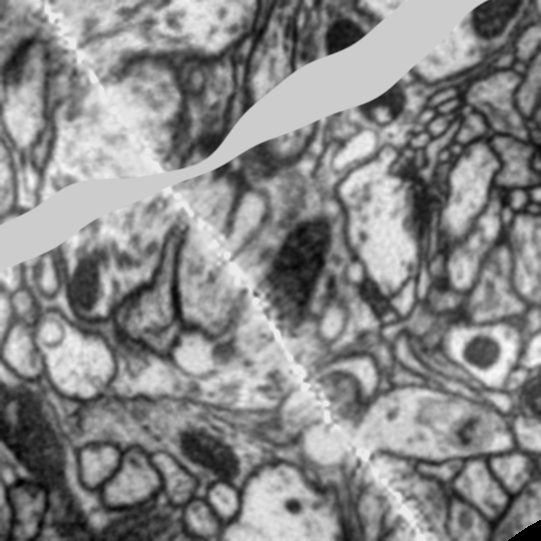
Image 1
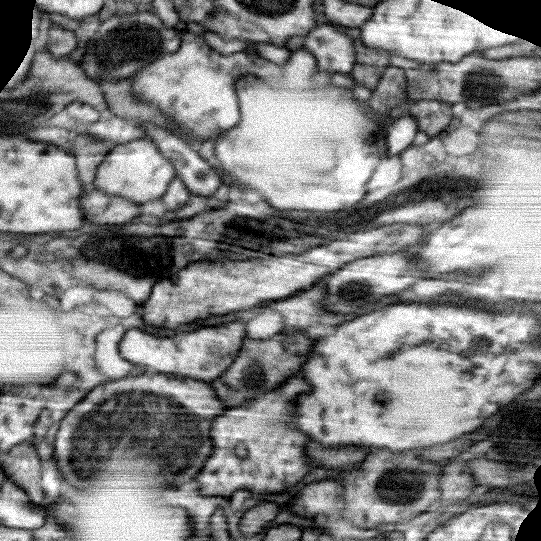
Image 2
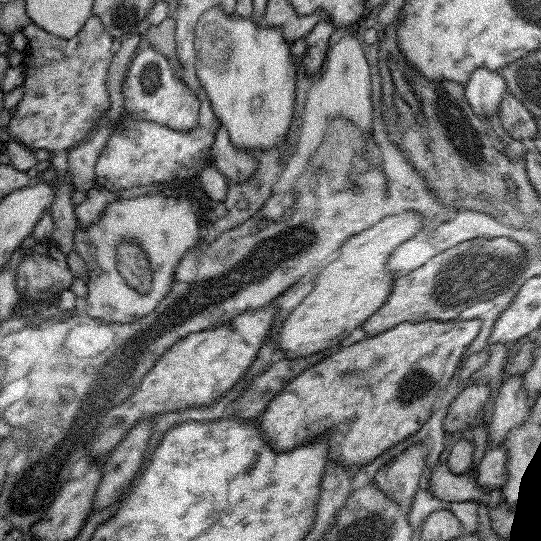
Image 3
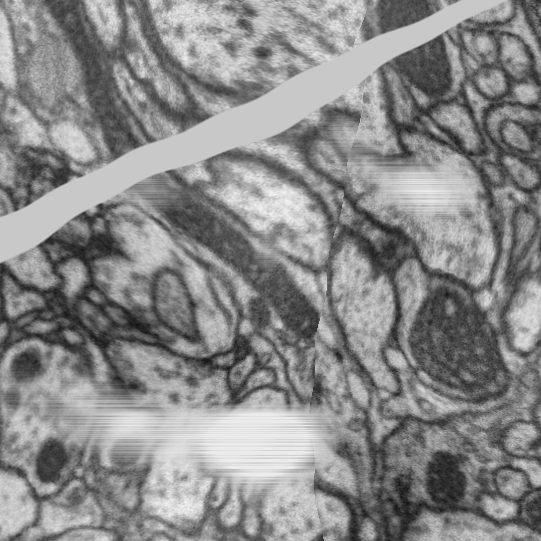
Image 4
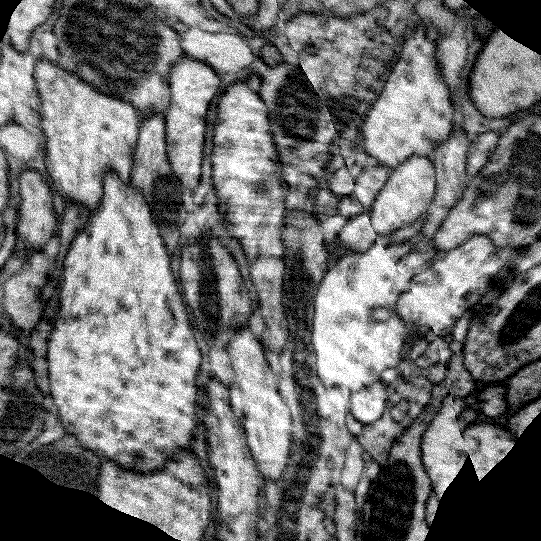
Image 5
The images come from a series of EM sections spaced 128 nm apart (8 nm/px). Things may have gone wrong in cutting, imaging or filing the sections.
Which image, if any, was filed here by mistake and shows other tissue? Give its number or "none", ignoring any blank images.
none

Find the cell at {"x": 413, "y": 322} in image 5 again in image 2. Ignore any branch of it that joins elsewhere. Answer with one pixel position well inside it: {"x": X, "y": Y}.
{"x": 297, "y": 72}

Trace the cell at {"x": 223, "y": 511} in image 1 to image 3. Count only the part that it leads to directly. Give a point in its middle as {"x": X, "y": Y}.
{"x": 483, "y": 88}

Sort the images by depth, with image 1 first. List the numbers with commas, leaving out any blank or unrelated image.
1, 3, 4, 2, 5

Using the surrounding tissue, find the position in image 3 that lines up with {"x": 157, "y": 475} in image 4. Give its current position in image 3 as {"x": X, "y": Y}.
{"x": 184, "y": 37}

